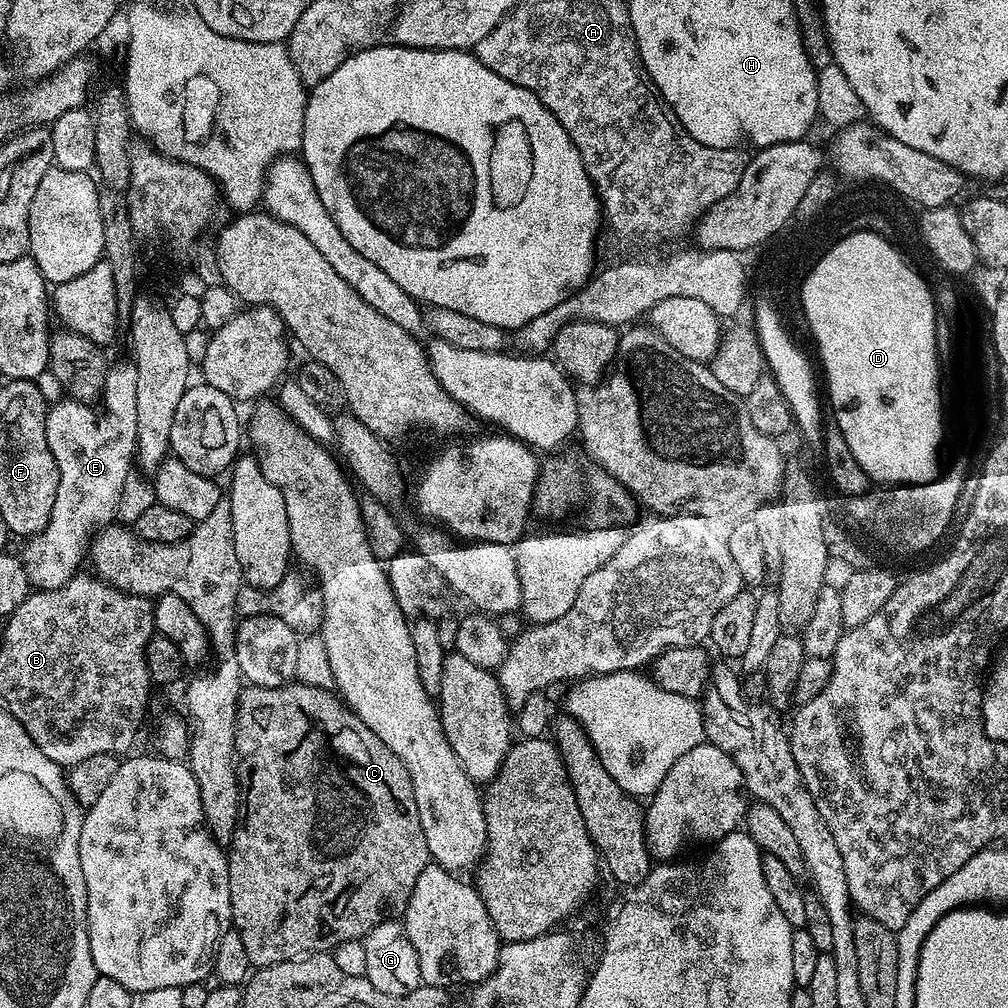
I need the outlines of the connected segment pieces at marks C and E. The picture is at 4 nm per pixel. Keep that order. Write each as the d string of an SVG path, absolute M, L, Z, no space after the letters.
M299 682L285 683L277 688L254 688L245 687L240 693L240 700L236 704L236 733L234 734L234 746L236 747L236 774L242 789L242 815L236 825L236 832L232 835L232 843L227 845L226 855L228 858L228 877L230 878L230 906L232 907L231 927L240 935L243 944L246 946L246 954L250 962L256 968L274 966L278 962L295 960L307 956L310 952L326 952L339 946L347 940L363 940L374 926L382 922L399 917L404 907L408 905L410 894L414 890L414 882L418 882L418 874L430 863L428 847L426 846L426 834L422 834L422 822L418 822L418 802L414 802L414 786L410 782L410 774L406 766L395 756L391 750L374 734L374 730L366 727L357 716L348 709L331 691L316 688L313 685L301 684Z
M125 358L121 364L113 363L104 379L102 401L104 409L95 412L92 406L71 398L61 399L48 409L46 418L46 442L54 462L58 466L58 494L54 494L54 507L50 521L37 535L25 544L22 567L27 573L28 583L35 589L57 589L72 580L79 571L79 564L86 556L95 532L115 519L119 492L122 490L128 472L133 471L138 434L138 370L131 359Z

